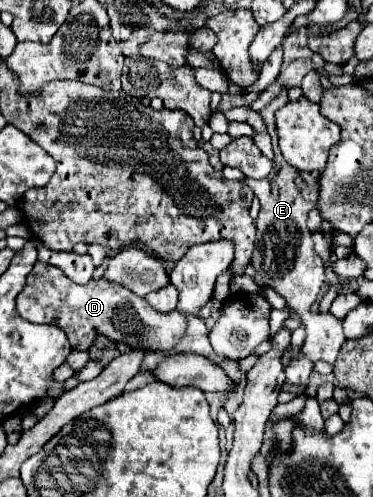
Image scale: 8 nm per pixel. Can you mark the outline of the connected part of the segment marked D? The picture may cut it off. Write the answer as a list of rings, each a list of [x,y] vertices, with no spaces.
[[[37,261],[26,280],[24,290],[16,300],[18,314],[30,322],[54,324],[62,328],[74,350],[88,350],[98,334],[110,340],[124,342],[128,346],[144,342],[148,350],[168,350],[172,348],[186,330],[186,316],[180,312],[170,312],[170,316],[160,316],[154,308],[144,304],[144,298],[120,288],[118,284],[108,284],[102,280],[90,280],[86,286],[74,284],[62,270],[48,263]]]

